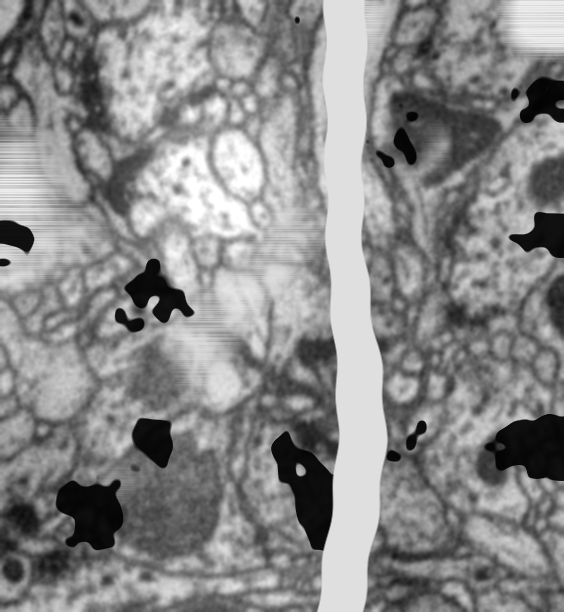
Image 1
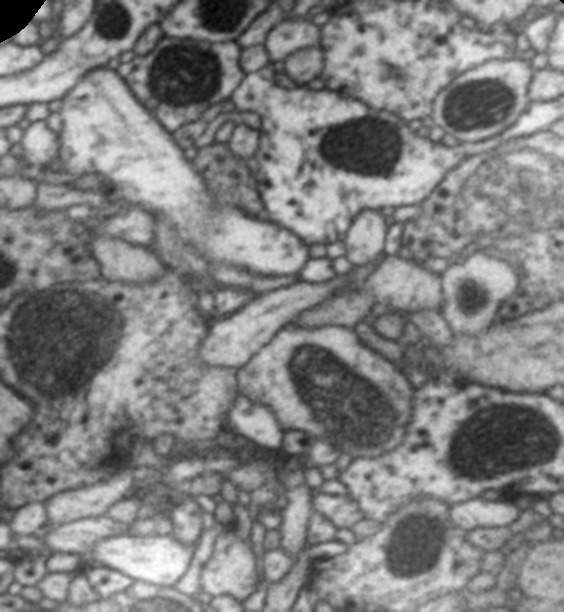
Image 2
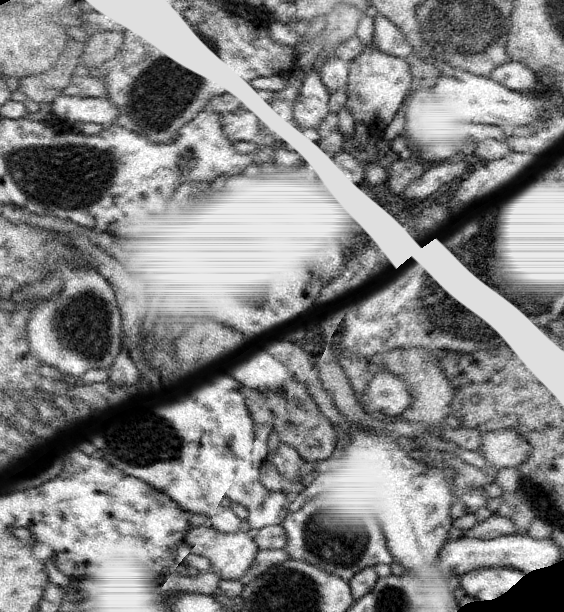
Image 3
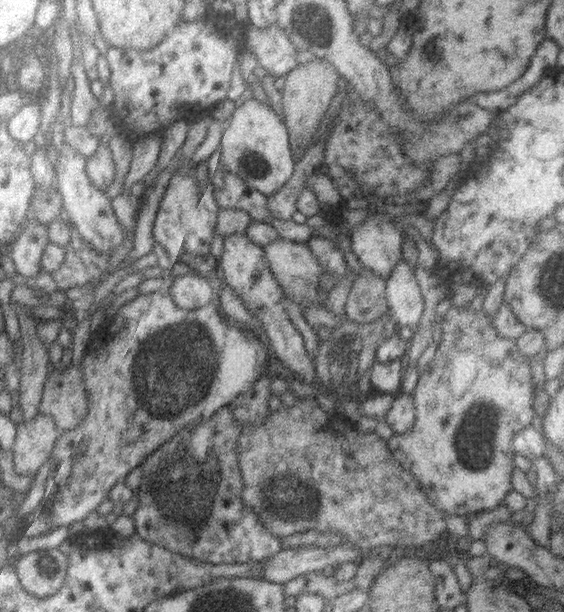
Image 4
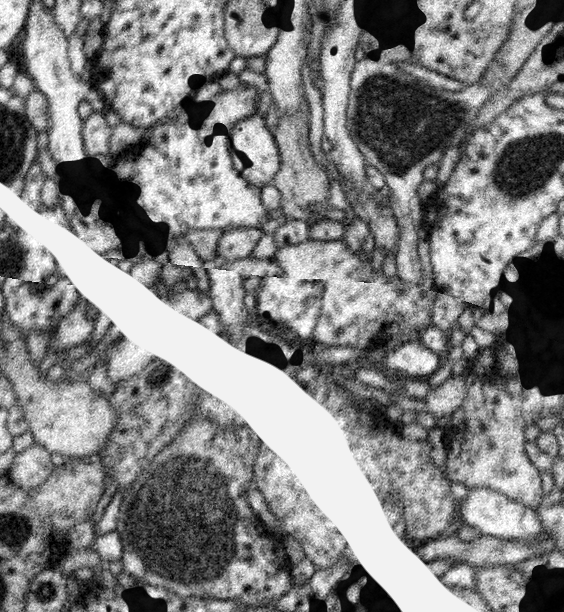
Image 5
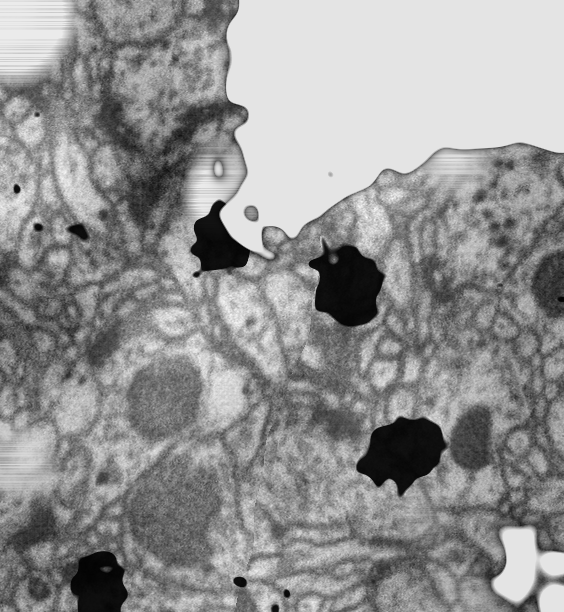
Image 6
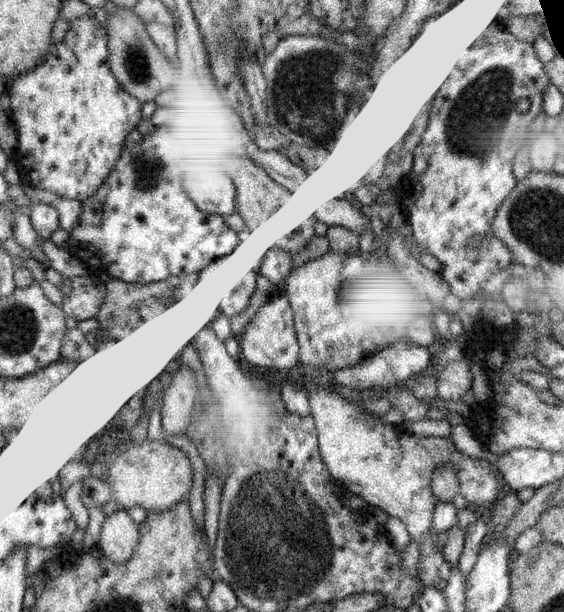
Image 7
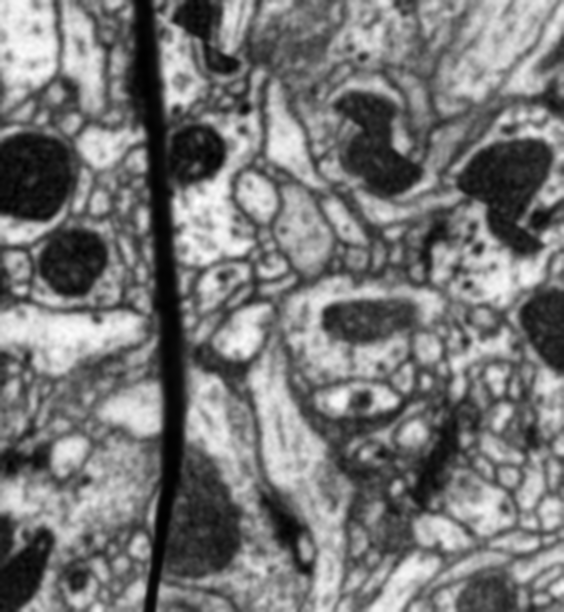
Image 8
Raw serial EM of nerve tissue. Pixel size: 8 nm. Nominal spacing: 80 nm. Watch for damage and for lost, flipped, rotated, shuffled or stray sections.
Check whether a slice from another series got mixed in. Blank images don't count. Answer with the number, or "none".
none

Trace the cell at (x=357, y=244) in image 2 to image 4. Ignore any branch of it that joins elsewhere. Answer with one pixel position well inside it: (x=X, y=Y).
(x=256, y=144)

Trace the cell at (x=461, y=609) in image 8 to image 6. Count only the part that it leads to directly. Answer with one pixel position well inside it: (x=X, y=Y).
(x=490, y=603)

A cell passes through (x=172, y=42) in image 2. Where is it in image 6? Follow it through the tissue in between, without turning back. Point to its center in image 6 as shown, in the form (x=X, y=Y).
(x=35, y=286)

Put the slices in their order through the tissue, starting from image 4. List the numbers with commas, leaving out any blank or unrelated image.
4, 6, 1, 5, 7, 8, 3, 2

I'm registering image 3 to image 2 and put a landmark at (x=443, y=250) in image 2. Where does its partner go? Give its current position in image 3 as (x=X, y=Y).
(x=113, y=384)

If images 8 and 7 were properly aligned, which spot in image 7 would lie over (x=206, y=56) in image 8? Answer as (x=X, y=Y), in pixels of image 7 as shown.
(x=120, y=77)

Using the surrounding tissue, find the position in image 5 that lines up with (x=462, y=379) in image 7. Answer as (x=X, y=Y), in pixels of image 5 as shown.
(x=457, y=398)

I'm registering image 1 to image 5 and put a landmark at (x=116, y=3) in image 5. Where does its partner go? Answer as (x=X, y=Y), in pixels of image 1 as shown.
(x=100, y=22)

